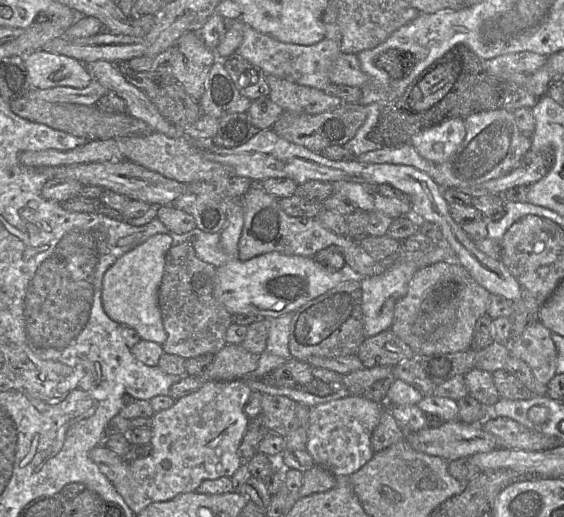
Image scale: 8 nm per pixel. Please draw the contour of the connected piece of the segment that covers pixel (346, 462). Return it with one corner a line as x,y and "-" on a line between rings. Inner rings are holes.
349,394
311,407
306,450
315,465
328,469
335,476
350,476
358,471
373,457
372,432
380,420
384,406
385,403

